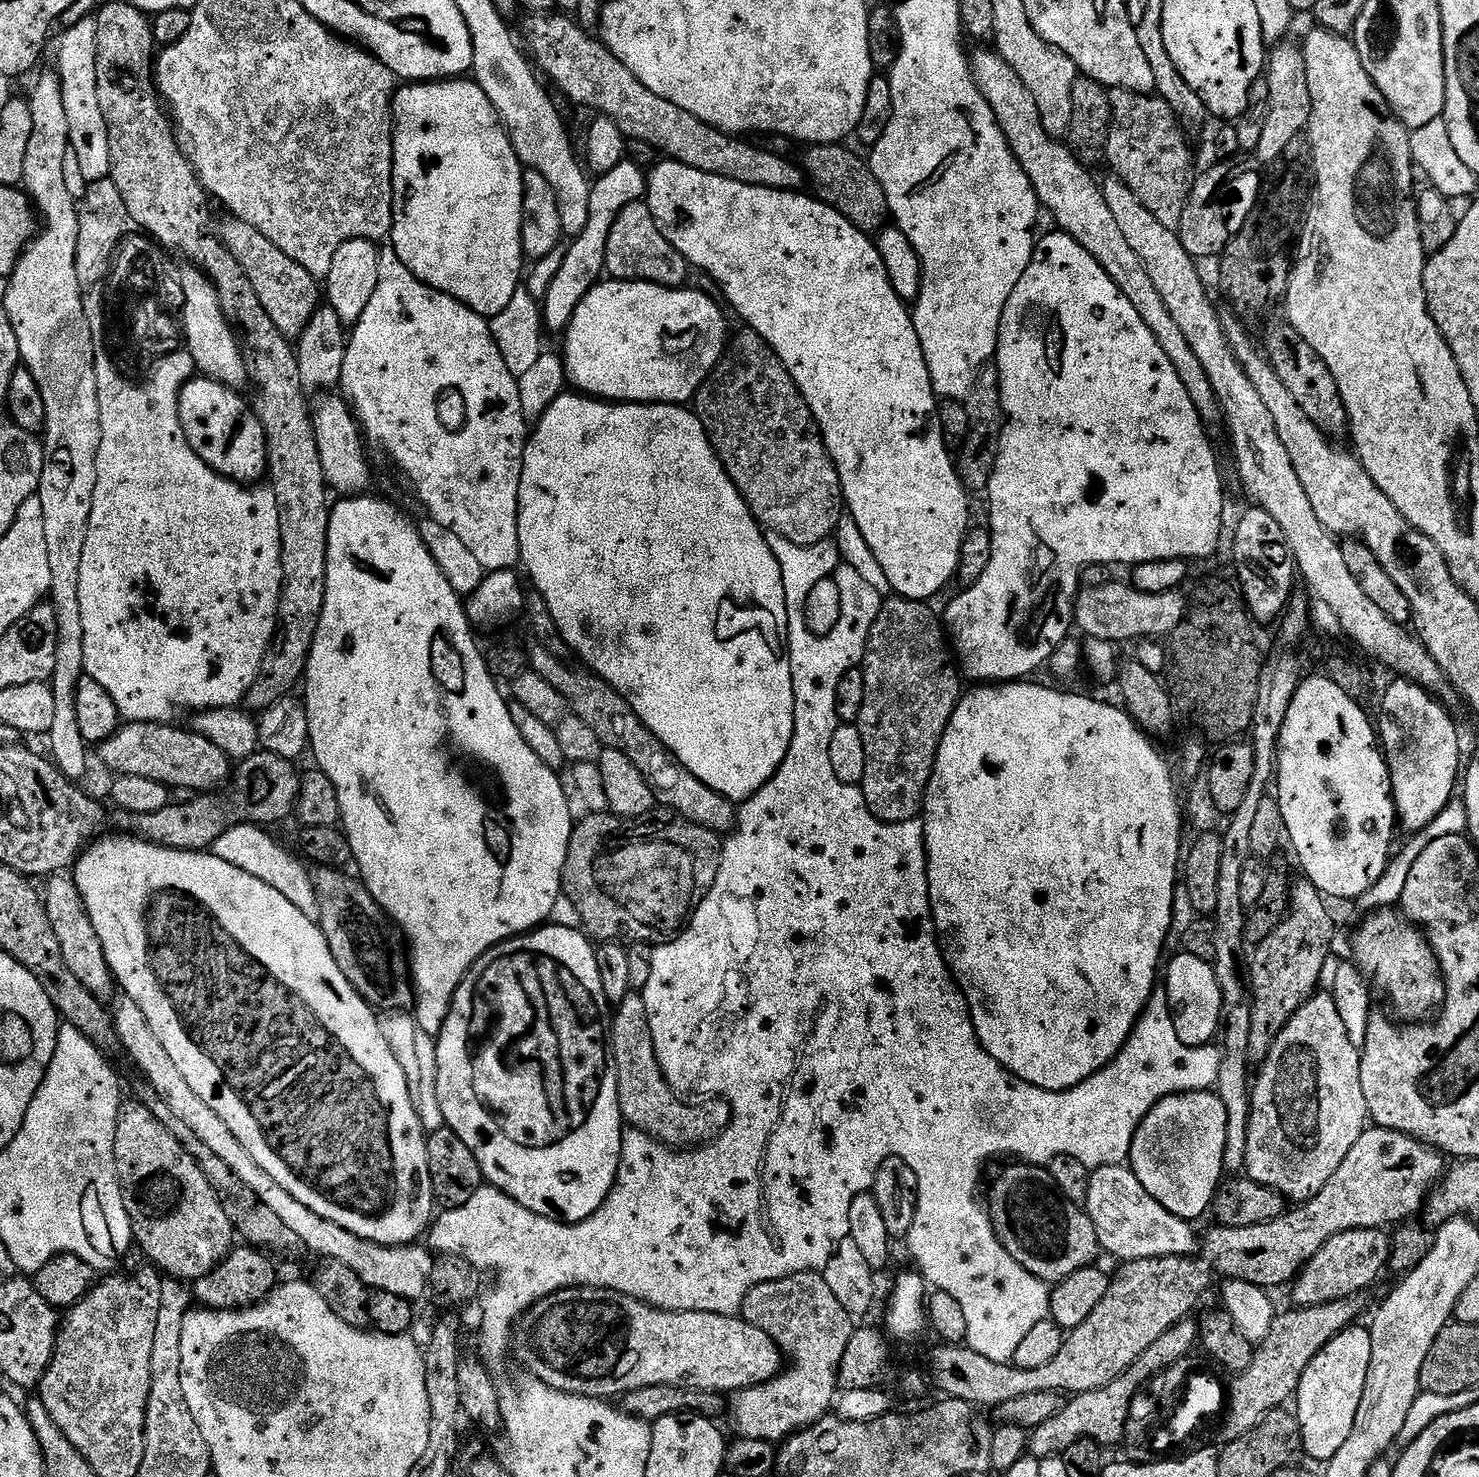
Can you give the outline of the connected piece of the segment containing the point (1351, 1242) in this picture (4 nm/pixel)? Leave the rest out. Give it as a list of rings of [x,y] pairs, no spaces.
[[[1359,1228],[1340,1232],[1314,1258],[1304,1265],[1303,1272],[1296,1277],[1290,1291],[1301,1308],[1313,1308],[1319,1304],[1333,1304],[1335,1300],[1355,1297],[1355,1292],[1368,1288],[1380,1276],[1384,1267],[1389,1267],[1392,1242],[1387,1231],[1379,1228]]]

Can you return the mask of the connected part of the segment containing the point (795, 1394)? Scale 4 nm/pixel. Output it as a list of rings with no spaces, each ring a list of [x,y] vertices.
[[[799,1272],[793,1276],[787,1276],[781,1280],[770,1280],[754,1286],[750,1294],[746,1294],[742,1309],[743,1319],[748,1323],[766,1328],[769,1336],[774,1338],[781,1353],[788,1356],[796,1365],[785,1371],[779,1377],[780,1396],[756,1396],[760,1395],[755,1388],[745,1388],[744,1391],[735,1393],[730,1400],[730,1416],[732,1412],[732,1428],[735,1435],[742,1439],[758,1439],[771,1442],[783,1442],[796,1432],[816,1424],[829,1415],[831,1406],[838,1396],[838,1373],[842,1354],[846,1354],[846,1346],[850,1346],[850,1338],[854,1331],[853,1317],[834,1298],[830,1286],[826,1286],[823,1275],[820,1272]]]

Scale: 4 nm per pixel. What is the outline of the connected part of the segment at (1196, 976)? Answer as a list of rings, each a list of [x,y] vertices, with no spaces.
[[[1181,951],[1172,961],[1167,961],[1168,1005],[1172,1011],[1174,1030],[1178,1030],[1178,1038],[1191,1048],[1203,1048],[1211,1045],[1217,1039],[1220,1030],[1220,1015],[1222,1014],[1222,990],[1218,986],[1216,969],[1211,963],[1204,961],[1205,957],[1187,951]]]

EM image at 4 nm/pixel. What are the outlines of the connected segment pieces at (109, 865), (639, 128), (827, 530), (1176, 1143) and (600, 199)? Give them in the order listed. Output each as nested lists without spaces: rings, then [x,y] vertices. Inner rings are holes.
[[[131,834],[115,835],[105,835],[100,838],[105,840],[89,843],[80,853],[74,865],[80,900],[102,942],[104,957],[115,983],[121,984],[123,993],[131,997],[142,1014],[146,1014],[146,1022],[150,1030],[154,1030],[154,1038],[162,1042],[166,1054],[170,1054],[174,1066],[178,1066],[182,1078],[186,1078],[190,1090],[194,1090],[194,1094],[198,1094],[198,1098],[202,1098],[202,1102],[206,1102],[206,1106],[210,1106],[210,1110],[214,1110],[214,1114],[230,1126],[234,1138],[250,1150],[250,1158],[254,1158],[254,1162],[258,1162],[258,1166],[262,1166],[262,1170],[266,1170],[266,1174],[270,1174],[270,1178],[274,1178],[286,1194],[302,1202],[302,1206],[314,1210],[314,1214],[322,1218],[333,1220],[338,1226],[350,1230],[350,1234],[375,1244],[403,1246],[417,1243],[432,1227],[438,1208],[430,1182],[428,1136],[416,1113],[416,1104],[412,1101],[414,1093],[408,1086],[407,1076],[388,1045],[381,1021],[376,1021],[377,1013],[371,1004],[361,998],[358,990],[354,990],[346,974],[338,970],[338,962],[334,962],[334,954],[330,954],[330,946],[317,921],[302,914],[290,898],[282,898],[274,886],[266,886],[266,882],[254,878],[254,874],[246,874],[246,870],[238,870],[238,866],[222,862],[215,851],[174,850],[137,840]]]
[[[532,14],[524,24],[524,40],[527,55],[531,63],[541,73],[545,72],[570,99],[576,104],[589,104],[602,116],[608,116],[622,130],[622,134],[629,140],[637,140],[640,144],[649,144],[657,148],[669,160],[677,160],[694,170],[702,170],[706,174],[721,176],[734,182],[742,182],[746,186],[758,186],[759,188],[773,188],[779,192],[791,192],[805,187],[806,176],[801,167],[783,160],[776,152],[767,152],[764,148],[755,148],[747,144],[747,139],[737,138],[735,135],[721,132],[719,128],[713,128],[710,124],[703,124],[694,114],[674,106],[674,102],[666,102],[666,98],[658,98],[654,90],[646,90],[622,62],[599,39],[587,36],[572,20],[567,20],[564,14]]]
[[[751,330],[743,331],[738,333],[737,336],[735,333],[731,337],[724,355],[720,358],[720,363],[708,375],[707,380],[700,387],[700,391],[696,393],[694,397],[694,411],[706,430],[713,450],[719,454],[720,462],[723,464],[725,472],[727,472],[728,476],[734,482],[734,486],[740,491],[740,497],[748,503],[748,508],[752,511],[752,515],[760,521],[761,525],[769,533],[776,532],[772,534],[775,534],[781,540],[789,540],[802,546],[817,544],[818,542],[829,539],[835,533],[842,515],[842,509],[845,507],[844,491],[840,488],[840,479],[836,473],[836,465],[832,463],[831,458],[828,456],[824,439],[820,436],[820,427],[817,426],[816,419],[812,416],[810,406],[806,406],[806,402],[802,398],[802,394],[798,390],[794,378],[790,378],[786,366],[782,366],[782,362],[778,358],[778,354],[774,354],[771,346],[756,332]]]
[[[1212,1090],[1177,1092],[1175,1096],[1162,1098],[1152,1107],[1150,1114],[1142,1118],[1128,1151],[1127,1163],[1138,1182],[1146,1186],[1146,1194],[1150,1194],[1150,1198],[1154,1198],[1162,1206],[1166,1206],[1170,1214],[1189,1222],[1196,1222],[1203,1212],[1207,1213],[1211,1209],[1216,1193],[1220,1191],[1226,1176],[1224,1151],[1227,1121],[1226,1106],[1222,1106],[1222,1098]]]
[[[625,158],[618,166],[614,166],[614,170],[595,179],[590,194],[590,218],[586,218],[586,230],[574,237],[569,248],[563,249],[562,270],[554,274],[554,282],[550,282],[550,290],[546,290],[542,301],[544,323],[549,333],[563,333],[574,318],[574,310],[578,310],[578,302],[586,298],[592,285],[601,283],[605,275],[606,242],[610,238],[610,230],[614,230],[618,214],[622,214],[628,204],[643,201],[645,196],[645,169],[640,169],[632,158]]]

